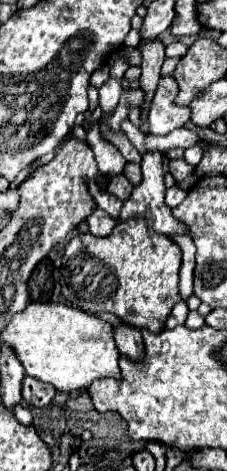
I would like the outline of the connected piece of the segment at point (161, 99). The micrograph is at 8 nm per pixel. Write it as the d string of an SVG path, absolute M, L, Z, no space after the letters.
M172 76L160 78L160 84L148 114L152 134L168 134L190 120L190 110L174 104L176 94L178 94L178 86L172 80Z

